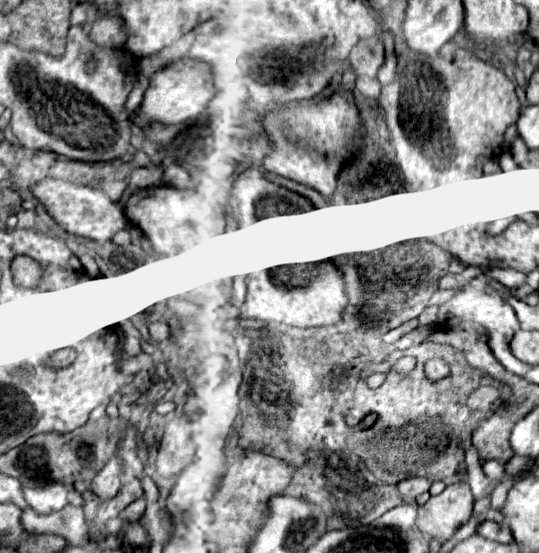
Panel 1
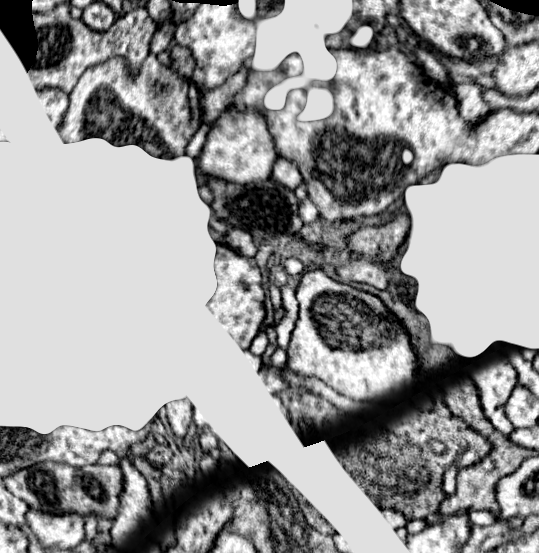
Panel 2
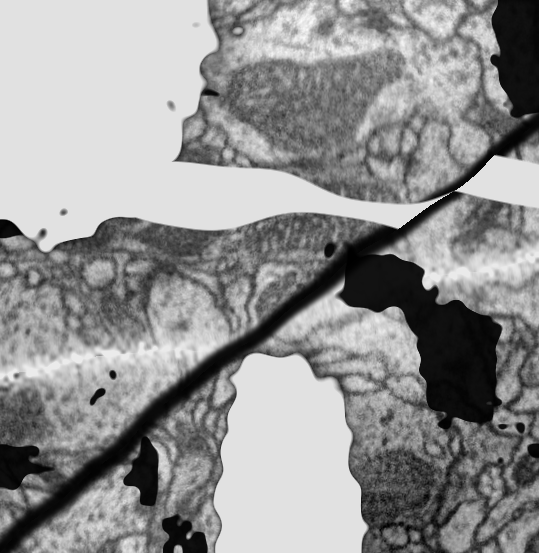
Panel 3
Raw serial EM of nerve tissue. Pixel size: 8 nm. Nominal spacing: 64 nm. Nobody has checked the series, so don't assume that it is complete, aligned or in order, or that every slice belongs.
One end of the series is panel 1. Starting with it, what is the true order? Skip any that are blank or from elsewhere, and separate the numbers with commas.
1, 2, 3

